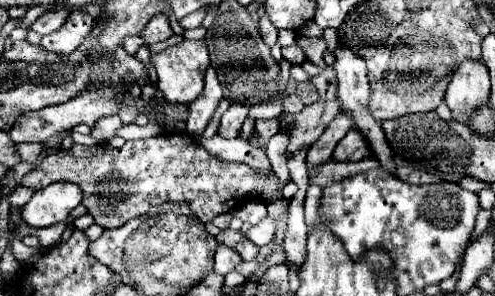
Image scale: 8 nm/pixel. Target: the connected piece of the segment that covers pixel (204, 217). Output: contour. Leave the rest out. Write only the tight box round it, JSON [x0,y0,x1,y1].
[23,134,287,228]

